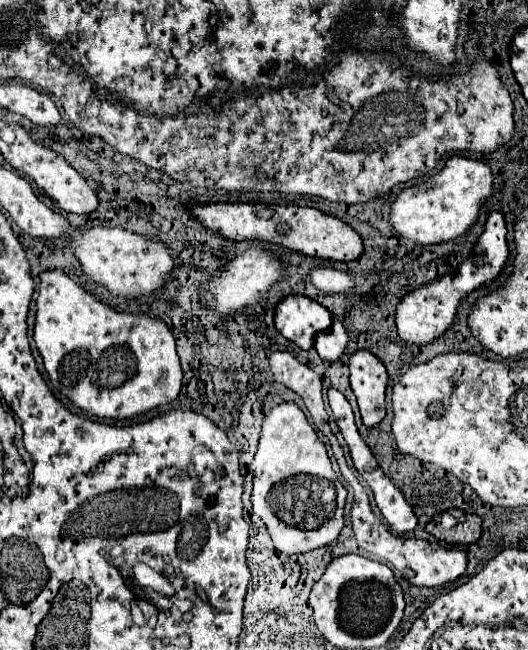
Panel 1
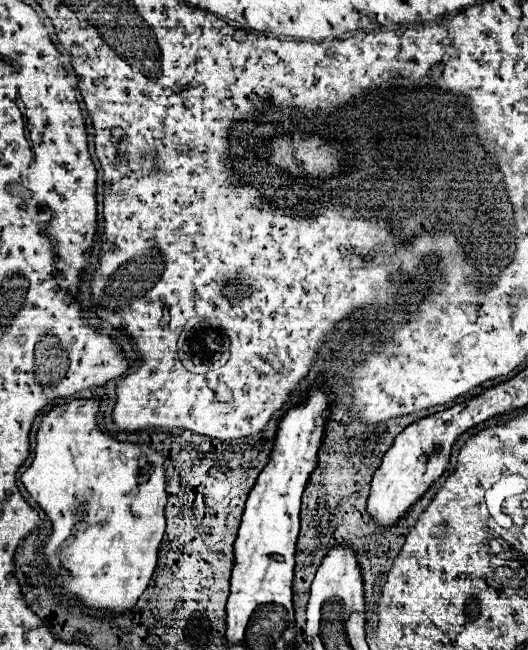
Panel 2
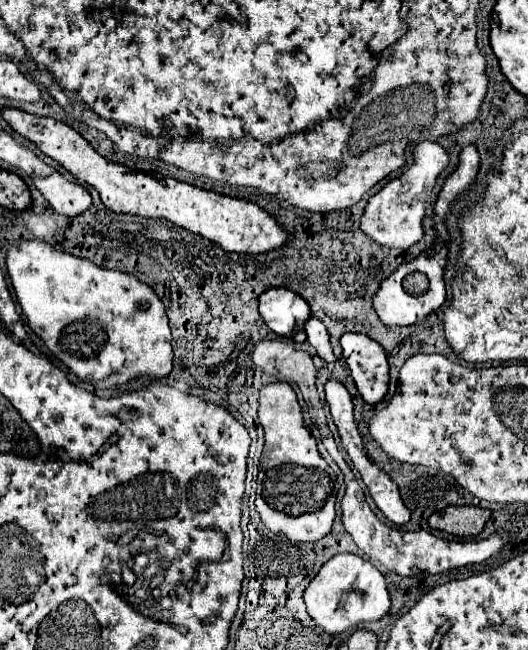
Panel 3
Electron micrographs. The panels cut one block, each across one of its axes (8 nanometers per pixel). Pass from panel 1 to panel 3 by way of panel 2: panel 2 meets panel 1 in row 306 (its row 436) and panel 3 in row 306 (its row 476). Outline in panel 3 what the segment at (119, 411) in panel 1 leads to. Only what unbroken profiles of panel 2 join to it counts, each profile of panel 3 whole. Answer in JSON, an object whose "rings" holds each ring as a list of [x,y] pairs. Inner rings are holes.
{"rings":[[[22,240],[6,252],[6,268],[18,302],[30,328],[44,340],[46,348],[60,358],[78,378],[96,388],[112,388],[132,378],[164,378],[172,370],[172,334],[162,300],[134,274],[106,270],[90,260],[66,254],[40,240]]]}

